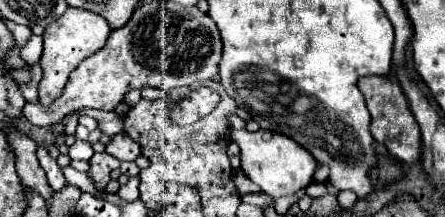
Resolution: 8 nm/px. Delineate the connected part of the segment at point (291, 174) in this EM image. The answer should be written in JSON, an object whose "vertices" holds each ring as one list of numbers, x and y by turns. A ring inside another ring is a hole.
{"vertices":[[241,129,241,131,233,131,233,141,241,149,241,169,245,171,245,175,273,199,279,199,283,195,293,195,313,181,317,161,315,157,309,155,305,147,301,147,291,137,263,129,255,133]]}

